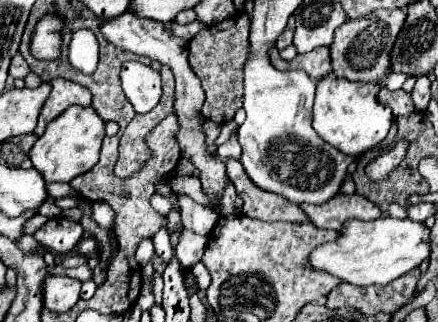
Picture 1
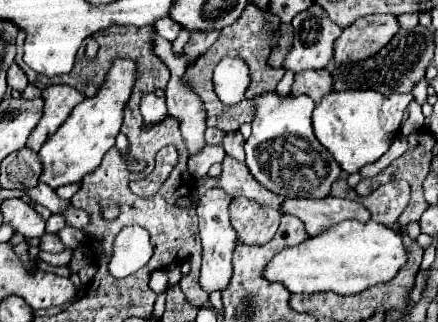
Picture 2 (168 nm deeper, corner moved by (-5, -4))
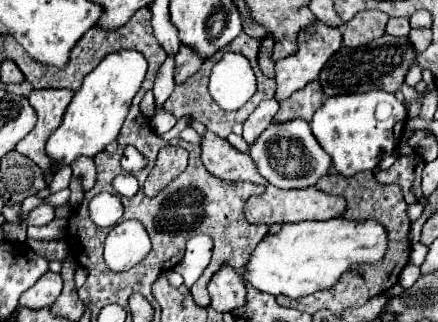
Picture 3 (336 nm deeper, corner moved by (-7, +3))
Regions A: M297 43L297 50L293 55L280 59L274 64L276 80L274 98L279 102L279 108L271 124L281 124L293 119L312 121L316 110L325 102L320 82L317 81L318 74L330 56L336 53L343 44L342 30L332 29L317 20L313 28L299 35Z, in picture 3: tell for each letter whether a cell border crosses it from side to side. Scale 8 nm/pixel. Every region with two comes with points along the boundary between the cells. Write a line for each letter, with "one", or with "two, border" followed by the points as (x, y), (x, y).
A: two, border (316, 80), (308, 82), (279, 102)

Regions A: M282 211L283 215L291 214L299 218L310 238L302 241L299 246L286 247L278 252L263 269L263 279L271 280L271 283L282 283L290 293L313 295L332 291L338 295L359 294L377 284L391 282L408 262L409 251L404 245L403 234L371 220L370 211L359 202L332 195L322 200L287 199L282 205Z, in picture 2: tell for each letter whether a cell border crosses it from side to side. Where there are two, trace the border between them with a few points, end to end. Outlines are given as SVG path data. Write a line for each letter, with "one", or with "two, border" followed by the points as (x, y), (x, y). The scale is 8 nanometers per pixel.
A: two, border (370, 219), (364, 222), (355, 218), (343, 219), (332, 224), (317, 235), (310, 237)

